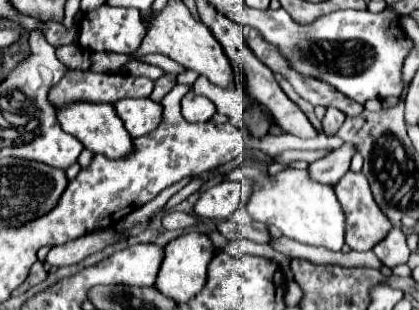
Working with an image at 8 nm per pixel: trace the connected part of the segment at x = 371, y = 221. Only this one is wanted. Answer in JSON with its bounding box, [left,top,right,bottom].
[335,171,391,251]

